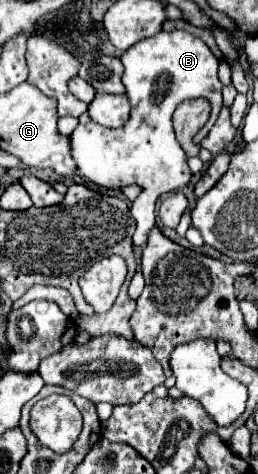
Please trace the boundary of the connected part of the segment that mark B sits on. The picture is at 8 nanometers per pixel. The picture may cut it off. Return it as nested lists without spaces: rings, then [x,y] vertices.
[[[175,29],[171,33],[159,31],[147,37],[127,51],[121,53],[125,67],[123,85],[125,95],[131,103],[131,117],[119,129],[107,129],[97,123],[77,125],[71,133],[71,155],[77,163],[81,175],[105,189],[121,189],[123,185],[139,185],[142,192],[130,209],[136,221],[133,245],[141,247],[155,225],[155,201],[177,189],[183,189],[191,181],[191,171],[185,153],[173,131],[173,111],[185,99],[205,97],[211,101],[211,117],[205,127],[193,137],[193,141],[203,141],[209,129],[215,125],[221,111],[221,83],[217,79],[219,59],[209,51],[209,47],[195,35]]]

